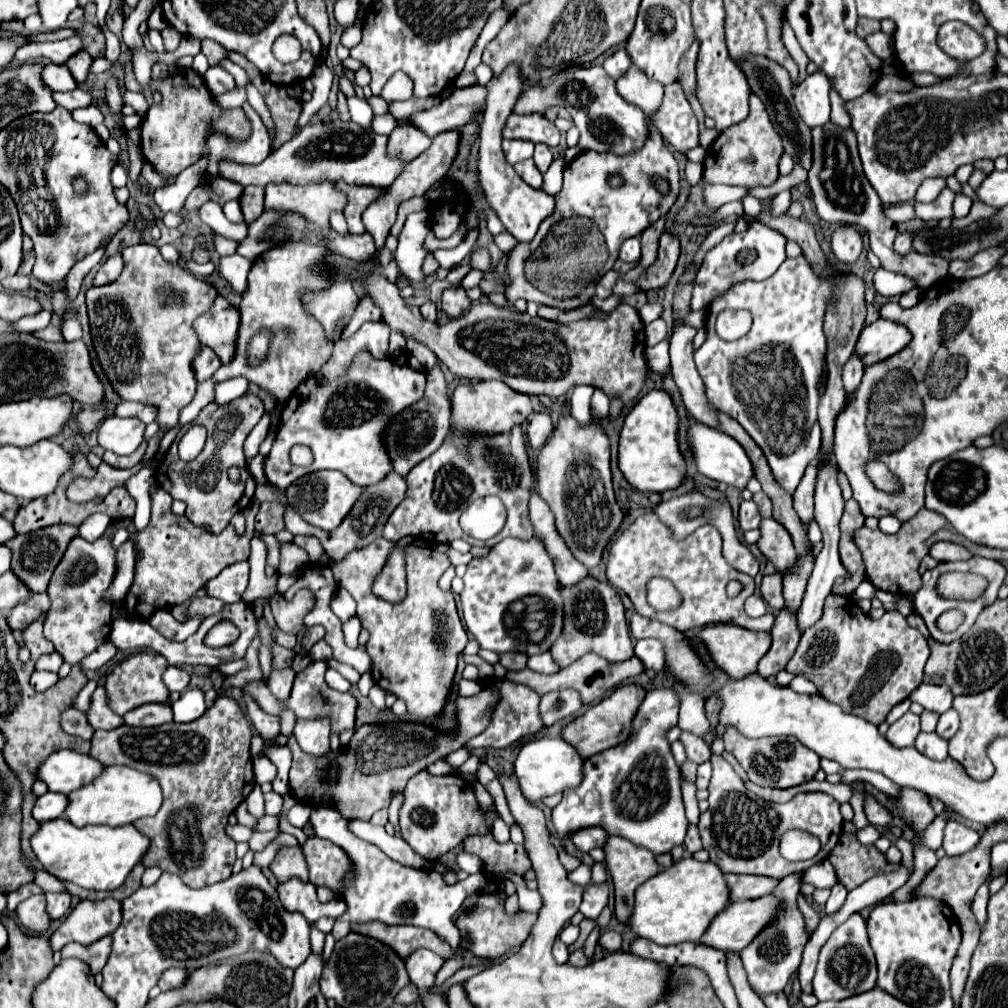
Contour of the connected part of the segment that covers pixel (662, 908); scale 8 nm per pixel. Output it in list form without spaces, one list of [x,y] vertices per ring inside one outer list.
[[[684,857],[670,869],[660,871],[636,889],[634,913],[630,929],[634,935],[646,937],[658,945],[674,945],[682,941],[700,941],[710,923],[730,903],[730,889],[716,863],[700,863],[694,857]]]

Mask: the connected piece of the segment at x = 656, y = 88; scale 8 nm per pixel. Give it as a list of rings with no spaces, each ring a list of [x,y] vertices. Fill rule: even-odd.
[[[630,65],[630,69],[616,81],[616,89],[626,101],[642,107],[642,111],[654,111],[664,93],[664,87],[652,81],[636,65]]]

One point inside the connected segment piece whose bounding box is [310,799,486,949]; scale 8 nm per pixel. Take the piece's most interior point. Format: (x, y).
(377, 889)

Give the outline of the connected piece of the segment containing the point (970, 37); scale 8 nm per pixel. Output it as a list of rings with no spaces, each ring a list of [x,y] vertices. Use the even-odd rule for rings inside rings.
[[[960,21],[944,23],[938,31],[938,45],[948,55],[969,61],[982,54],[985,50],[984,38],[973,30],[970,25]]]

